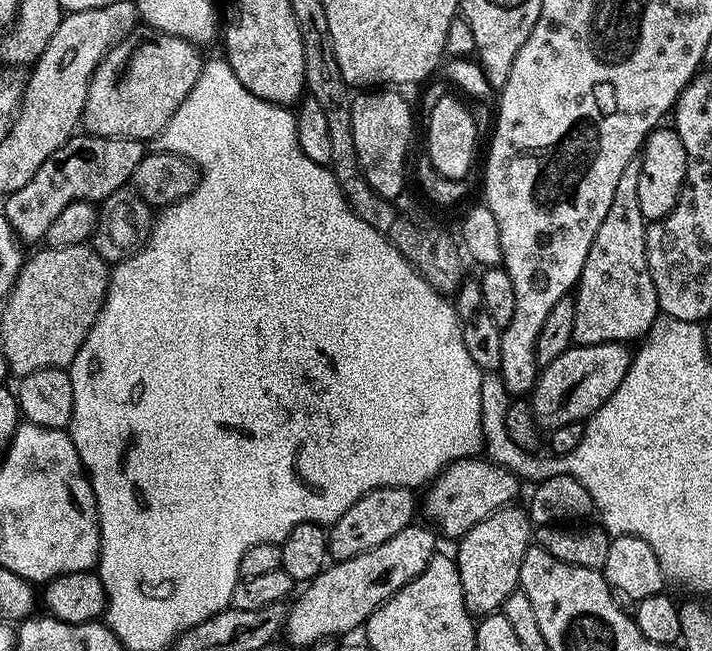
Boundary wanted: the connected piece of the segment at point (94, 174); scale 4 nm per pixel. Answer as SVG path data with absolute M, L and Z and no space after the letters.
M73 135L68 143L38 166L38 174L34 174L26 186L7 193L5 200L8 201L2 208L2 214L25 245L39 245L46 230L50 230L50 222L58 218L58 213L65 206L79 200L99 202L114 194L114 190L125 187L131 181L134 170L138 170L138 162L142 162L144 155L146 144L142 140L121 136Z

